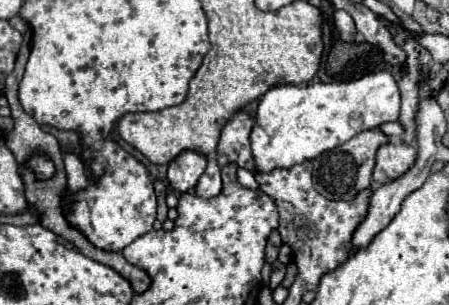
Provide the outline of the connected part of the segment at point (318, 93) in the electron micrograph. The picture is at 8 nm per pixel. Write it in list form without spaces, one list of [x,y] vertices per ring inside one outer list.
[[[386,70],[366,74],[352,82],[332,82],[332,84],[306,84],[302,86],[276,86],[268,90],[256,112],[256,124],[252,128],[252,154],[256,160],[256,170],[268,172],[274,168],[290,168],[304,160],[312,160],[322,152],[334,150],[336,146],[348,142],[352,136],[364,130],[372,130],[384,122],[396,122],[400,116],[400,90],[394,76]]]

